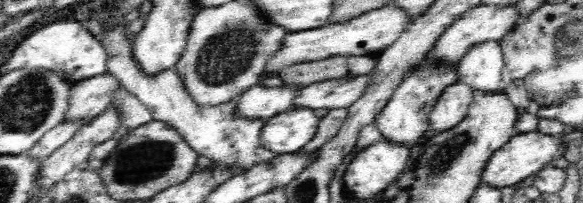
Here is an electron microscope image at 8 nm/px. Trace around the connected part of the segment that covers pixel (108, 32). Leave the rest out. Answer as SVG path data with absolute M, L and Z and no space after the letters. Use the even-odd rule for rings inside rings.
M129 23L103 28L105 39L102 44L104 44L105 52L109 55L107 72L112 74L119 84L135 94L144 106L148 107L154 120L169 124L176 132L180 133L180 136L194 149L194 152L213 160L226 171L228 176L247 173L252 168L268 164L277 157L277 154L267 151L260 144L263 120L236 119L234 108L240 97L233 99L233 103L230 103L229 106L200 111L190 98L187 98L186 91L182 90L182 83L178 80L176 67L169 68L165 74L157 76L157 79L142 78L130 60L132 42L128 42L124 35L125 28Z

